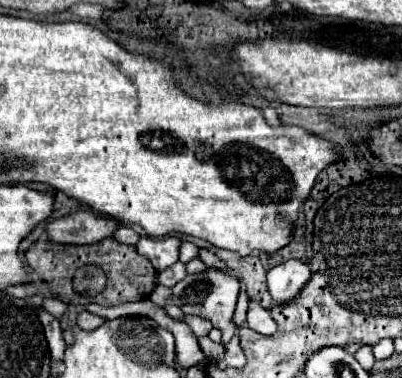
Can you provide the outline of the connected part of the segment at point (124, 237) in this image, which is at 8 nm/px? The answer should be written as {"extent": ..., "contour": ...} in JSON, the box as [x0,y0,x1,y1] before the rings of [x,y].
{"extent":[112,225,138,245],"contour":[[[120,225],[116,231],[114,231],[114,235],[112,235],[118,243],[130,243],[130,245],[134,245],[136,241],[138,241],[138,233],[132,229],[132,227],[126,227],[126,225]]]}

